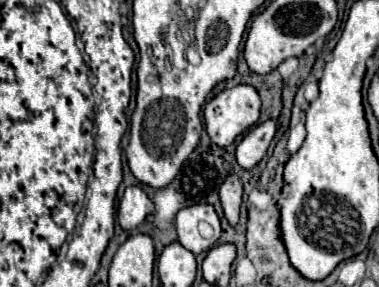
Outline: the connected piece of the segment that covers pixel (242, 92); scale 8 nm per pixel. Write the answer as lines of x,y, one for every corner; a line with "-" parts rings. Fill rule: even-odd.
240,83
220,91
204,109
204,125
210,139
226,147
260,117
260,97
252,85

